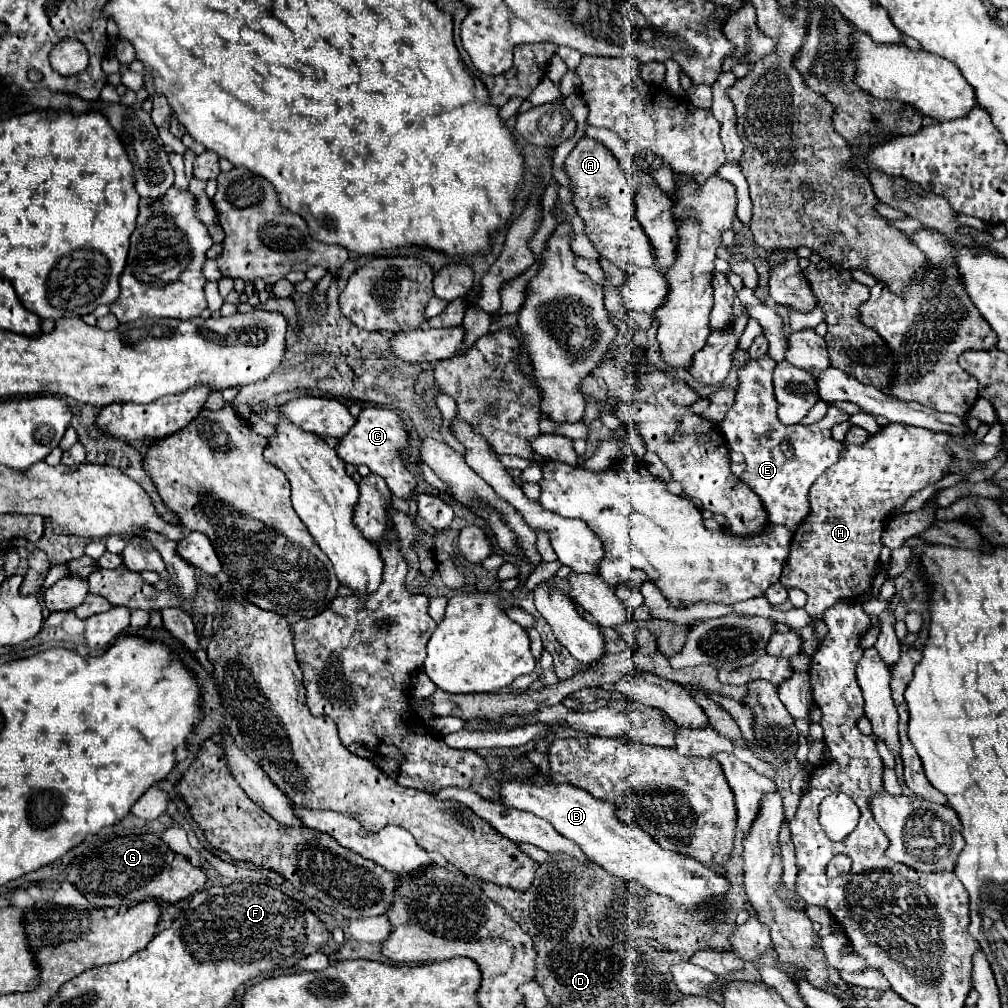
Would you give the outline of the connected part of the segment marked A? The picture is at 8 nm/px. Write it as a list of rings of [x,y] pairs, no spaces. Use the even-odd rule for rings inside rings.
[[[583,136],[567,156],[565,172],[577,186],[573,194],[573,204],[587,226],[587,238],[595,244],[599,254],[623,272],[627,272],[633,266],[649,266],[661,270],[655,262],[657,256],[653,252],[653,244],[649,242],[635,214],[635,188],[631,186],[631,176],[623,170],[623,166],[611,154],[611,150],[607,150],[597,140]],[[599,198],[605,200],[603,208],[593,206],[593,200]]]

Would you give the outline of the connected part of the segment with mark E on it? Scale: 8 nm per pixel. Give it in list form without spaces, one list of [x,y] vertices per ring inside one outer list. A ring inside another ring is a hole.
[[[763,356],[759,360],[749,360],[739,370],[737,400],[731,412],[721,422],[721,432],[727,446],[745,456],[747,468],[741,474],[741,480],[749,484],[749,488],[753,488],[757,496],[761,496],[761,502],[769,512],[769,520],[795,532],[809,516],[809,502],[805,502],[809,486],[825,472],[825,468],[835,464],[845,450],[845,444],[831,436],[832,428],[835,424],[848,421],[850,415],[837,406],[829,406],[825,417],[814,424],[783,426],[775,412],[775,396],[771,382],[773,368],[775,362],[769,356]],[[783,438],[789,438],[795,450],[793,460],[787,460],[779,448]]]

